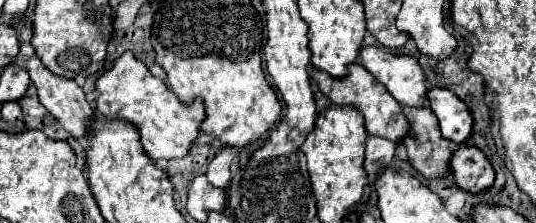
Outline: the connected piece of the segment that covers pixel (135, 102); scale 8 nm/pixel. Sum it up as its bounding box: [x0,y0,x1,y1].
[95,51,205,159]

